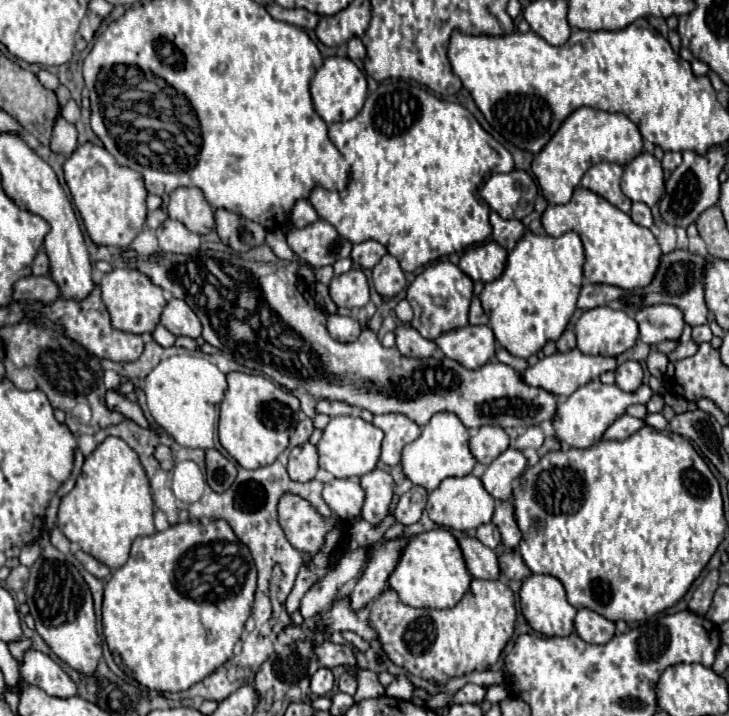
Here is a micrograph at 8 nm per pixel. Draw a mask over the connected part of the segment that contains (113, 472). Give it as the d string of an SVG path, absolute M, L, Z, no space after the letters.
M108 436L88 456L88 474L80 474L76 486L62 498L58 510L58 528L72 544L80 546L80 550L116 570L126 564L134 538L156 532L152 516L154 502L150 482L140 458L124 440Z

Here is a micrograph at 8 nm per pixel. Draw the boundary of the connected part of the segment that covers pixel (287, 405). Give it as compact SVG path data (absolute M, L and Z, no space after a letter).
M230 372L226 378L228 390L220 404L218 422L220 444L242 468L254 470L272 464L278 458L278 454L288 448L288 438L298 424L298 398L292 392L278 388L264 376Z

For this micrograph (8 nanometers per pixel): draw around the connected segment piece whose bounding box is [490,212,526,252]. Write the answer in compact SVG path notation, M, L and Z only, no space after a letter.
M496 212L490 214L490 224L494 228L492 240L504 246L508 252L516 246L516 240L520 240L520 236L524 236L526 232L526 226L522 224L522 220L504 220Z

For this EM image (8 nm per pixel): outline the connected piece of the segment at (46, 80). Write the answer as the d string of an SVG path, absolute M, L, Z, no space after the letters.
M40 70L36 76L38 76L38 80L42 82L42 86L46 86L48 90L56 90L58 84L60 84L58 78L56 78L52 72L48 72L48 70Z

